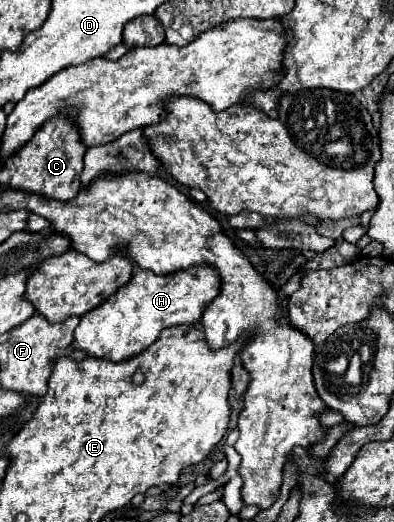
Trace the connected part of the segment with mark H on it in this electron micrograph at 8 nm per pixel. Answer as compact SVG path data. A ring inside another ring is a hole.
M197 265L189 271L177 271L173 275L153 275L153 271L135 269L131 281L121 291L109 297L99 307L81 317L75 329L73 349L85 351L89 357L127 361L141 355L163 329L177 325L197 323L205 305L219 293L219 273L215 267Z

